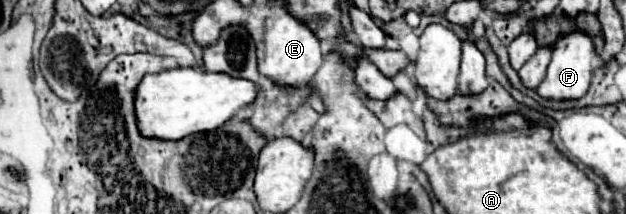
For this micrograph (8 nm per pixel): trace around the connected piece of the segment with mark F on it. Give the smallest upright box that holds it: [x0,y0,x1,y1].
[537,29,595,99]

